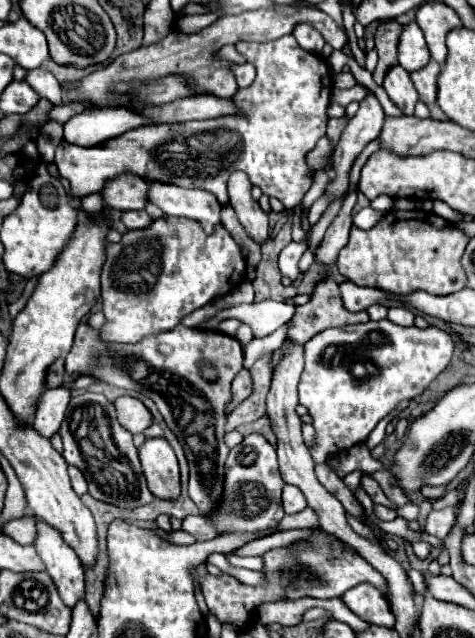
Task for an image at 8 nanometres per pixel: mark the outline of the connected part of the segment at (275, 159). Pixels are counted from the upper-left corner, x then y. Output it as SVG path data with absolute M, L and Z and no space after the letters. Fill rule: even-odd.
M284 35L276 41L266 41L266 43L240 41L236 43L236 49L246 57L246 61L250 61L256 67L254 83L246 89L238 89L236 97L232 99L242 109L244 115L218 117L218 119L208 119L208 121L188 121L182 125L180 123L146 125L146 127L126 131L120 137L112 137L92 149L68 145L66 141L62 141L56 147L54 163L60 175L70 181L68 197L72 199L72 197L86 197L92 193L100 193L106 181L122 173L132 173L146 181L160 181L160 183L188 187L188 189L210 191L216 195L216 199L224 207L230 203L228 191L226 191L228 177L234 171L244 171L250 183L260 187L264 195L280 199L286 211L294 209L302 201L302 195L306 195L306 191L310 189L312 179L314 179L314 169L308 167L306 155L314 149L316 141L322 135L326 135L326 123L328 123L326 111L328 111L330 95L332 95L330 65L324 57L304 51L296 43L294 35Z

